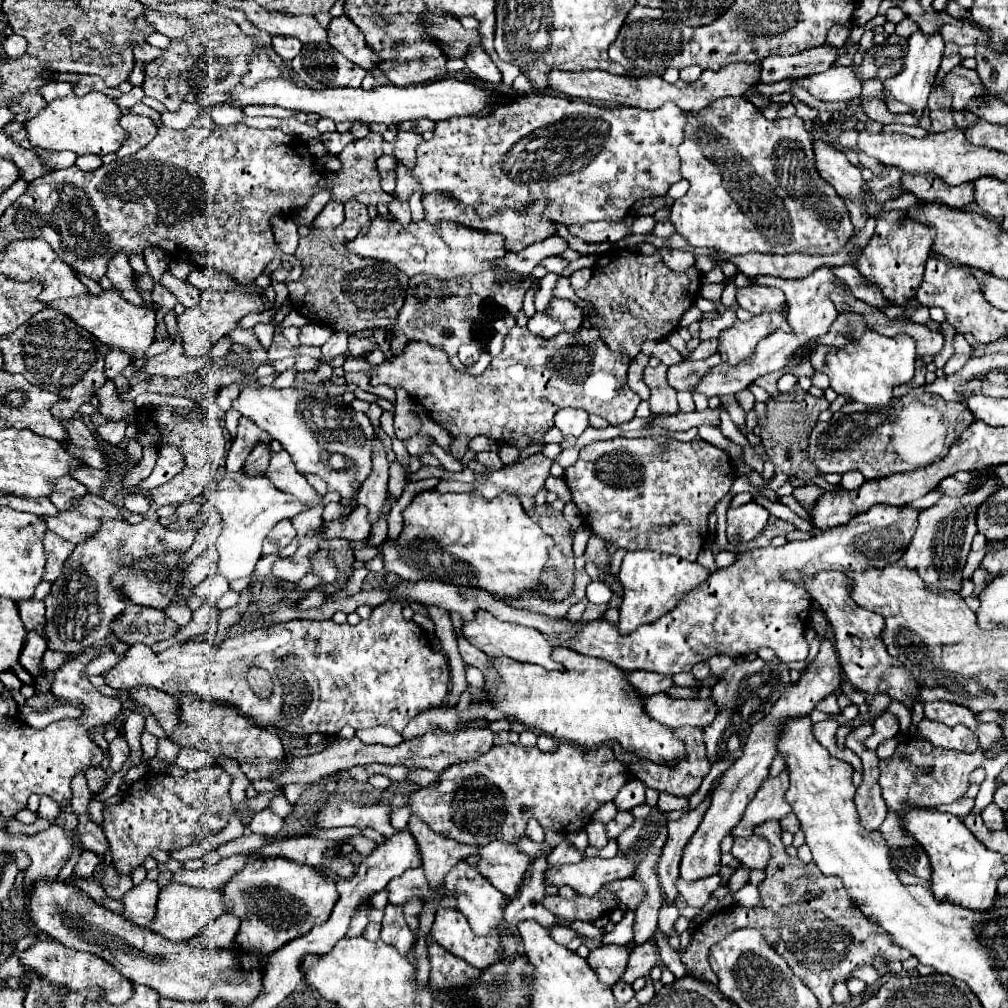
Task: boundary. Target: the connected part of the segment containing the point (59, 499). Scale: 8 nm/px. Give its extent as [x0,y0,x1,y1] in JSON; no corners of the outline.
[49,478,89,510]

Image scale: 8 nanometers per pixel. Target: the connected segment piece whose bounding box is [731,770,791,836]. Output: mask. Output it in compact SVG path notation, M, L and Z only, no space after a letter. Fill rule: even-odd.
M783 770L775 778L765 778L749 802L741 822L731 832L733 836L749 836L755 826L763 824L765 820L781 820L791 812L791 804L785 800L785 792L789 788L787 770Z

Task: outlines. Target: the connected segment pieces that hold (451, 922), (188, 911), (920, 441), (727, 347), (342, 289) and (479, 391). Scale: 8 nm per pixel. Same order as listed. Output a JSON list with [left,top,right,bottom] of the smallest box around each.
[[431,908,503,968],[149,884,227,940],[807,392,975,480],[719,312,787,366],[287,200,409,334],[345,326,641,458]]

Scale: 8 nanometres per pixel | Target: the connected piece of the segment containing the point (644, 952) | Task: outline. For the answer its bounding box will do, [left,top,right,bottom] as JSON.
[621,938,657,984]

